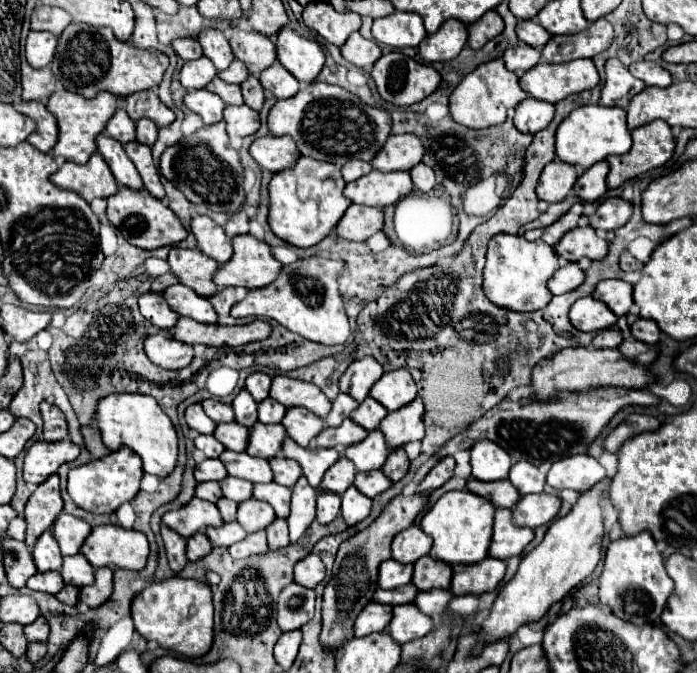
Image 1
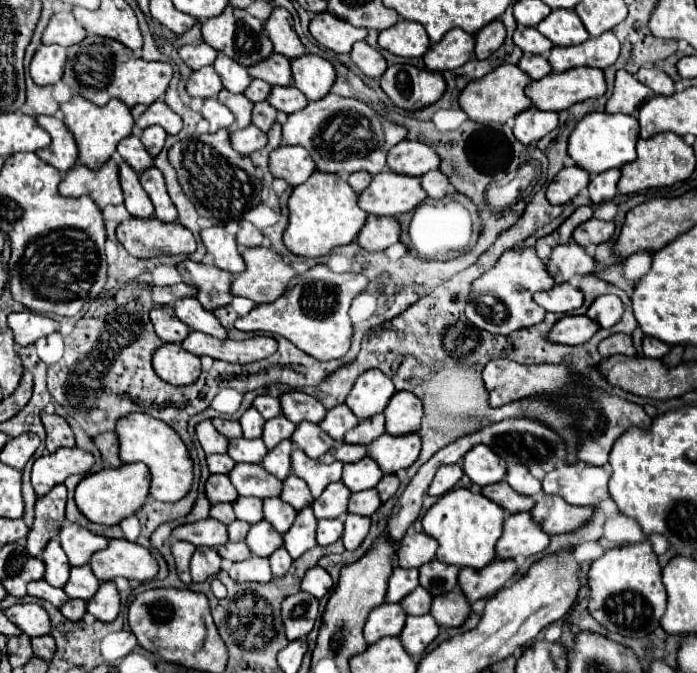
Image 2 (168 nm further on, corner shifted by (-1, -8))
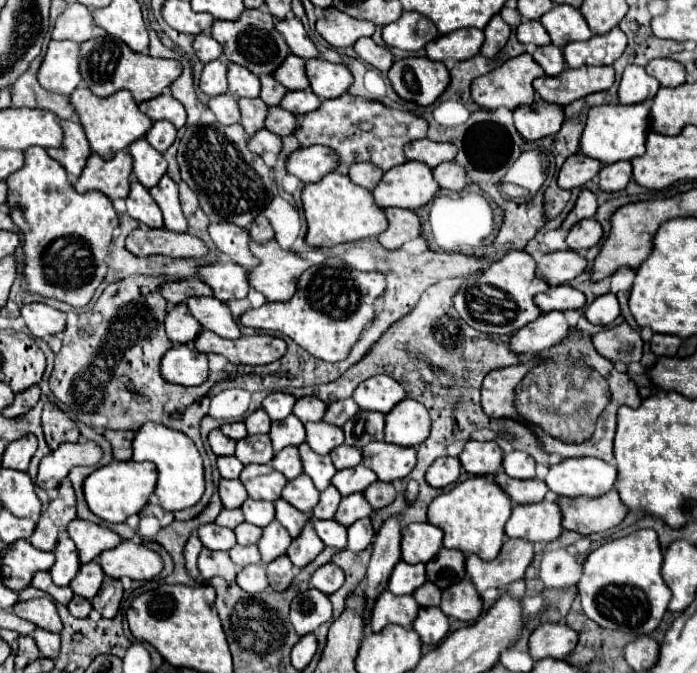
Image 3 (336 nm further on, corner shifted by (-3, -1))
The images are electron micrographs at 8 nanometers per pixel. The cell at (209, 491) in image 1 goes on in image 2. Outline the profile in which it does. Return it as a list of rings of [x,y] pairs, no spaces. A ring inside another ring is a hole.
[[[217,503],[211,507],[211,517],[221,521],[223,525],[229,525],[235,519],[235,513],[233,513],[233,507],[229,503]]]

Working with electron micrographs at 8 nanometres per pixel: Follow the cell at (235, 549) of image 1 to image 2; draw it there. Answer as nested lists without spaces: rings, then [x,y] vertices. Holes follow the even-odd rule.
[[[255,555],[247,561],[233,563],[229,567],[229,577],[235,583],[267,583],[273,579],[271,569],[269,569],[269,561],[255,557]]]

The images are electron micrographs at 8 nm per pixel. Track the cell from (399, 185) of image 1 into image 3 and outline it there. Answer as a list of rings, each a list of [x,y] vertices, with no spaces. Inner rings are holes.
[[[405,162],[405,164],[399,164],[395,168],[391,168],[389,172],[383,174],[381,182],[373,188],[373,200],[377,206],[381,208],[389,208],[389,206],[395,206],[395,208],[409,208],[409,210],[417,210],[421,206],[425,206],[427,202],[431,202],[437,194],[437,182],[433,180],[433,174],[431,174],[431,168],[423,162]]]

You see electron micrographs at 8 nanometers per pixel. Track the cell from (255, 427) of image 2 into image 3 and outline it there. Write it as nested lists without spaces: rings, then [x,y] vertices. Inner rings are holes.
[[[259,408],[245,418],[245,426],[247,426],[249,434],[267,434],[269,426],[271,426],[271,418],[267,416],[267,412],[263,408]]]

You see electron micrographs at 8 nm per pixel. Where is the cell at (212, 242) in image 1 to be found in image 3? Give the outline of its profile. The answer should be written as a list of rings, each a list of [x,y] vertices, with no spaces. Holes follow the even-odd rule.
[[[219,222],[209,226],[209,236],[217,250],[229,256],[235,264],[251,270],[257,266],[257,258],[249,252],[249,232],[231,222]]]

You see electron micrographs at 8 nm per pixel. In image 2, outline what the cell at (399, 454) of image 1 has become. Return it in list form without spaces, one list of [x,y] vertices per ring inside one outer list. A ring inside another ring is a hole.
[[[385,475],[379,483],[377,483],[377,493],[379,493],[379,497],[381,497],[381,503],[385,503],[389,497],[393,497],[395,495],[395,491],[399,489],[399,479],[397,479],[397,475]]]

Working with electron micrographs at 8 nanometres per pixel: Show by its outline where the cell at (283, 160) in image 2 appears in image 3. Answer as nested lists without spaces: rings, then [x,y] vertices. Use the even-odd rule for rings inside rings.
[[[325,146],[297,148],[287,156],[285,168],[289,174],[295,174],[301,182],[317,182],[325,174],[333,172],[337,166],[337,154]]]

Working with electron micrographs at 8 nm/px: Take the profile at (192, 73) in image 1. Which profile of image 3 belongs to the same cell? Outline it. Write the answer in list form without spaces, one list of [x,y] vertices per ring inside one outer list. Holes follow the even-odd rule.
[[[217,58],[205,64],[201,80],[199,80],[199,88],[207,96],[219,96],[229,90],[227,88],[227,62],[223,58]]]

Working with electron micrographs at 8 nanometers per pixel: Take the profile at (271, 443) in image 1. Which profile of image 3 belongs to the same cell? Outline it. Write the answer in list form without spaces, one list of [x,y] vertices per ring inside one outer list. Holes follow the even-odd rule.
[[[287,446],[283,450],[279,450],[275,456],[273,456],[273,462],[269,462],[275,470],[279,470],[287,480],[293,480],[297,478],[303,468],[301,468],[301,460],[299,460],[299,452],[295,446]]]

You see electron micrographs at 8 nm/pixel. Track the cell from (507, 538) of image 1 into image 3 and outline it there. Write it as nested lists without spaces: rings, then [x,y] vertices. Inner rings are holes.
[[[555,502],[539,504],[517,504],[513,506],[511,518],[505,524],[509,538],[523,538],[527,542],[553,542],[561,534],[561,510]]]

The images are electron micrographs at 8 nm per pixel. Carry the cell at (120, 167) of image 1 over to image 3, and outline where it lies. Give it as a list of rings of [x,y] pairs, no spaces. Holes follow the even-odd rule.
[[[131,180],[131,192],[127,196],[127,214],[151,228],[163,226],[163,218],[157,202],[151,198],[149,190],[141,186],[141,182],[137,180]]]

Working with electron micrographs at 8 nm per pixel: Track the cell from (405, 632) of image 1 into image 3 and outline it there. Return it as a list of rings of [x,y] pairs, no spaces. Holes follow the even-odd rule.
[[[419,608],[419,614],[413,620],[413,630],[419,634],[423,644],[435,646],[449,632],[449,618],[441,608]]]

